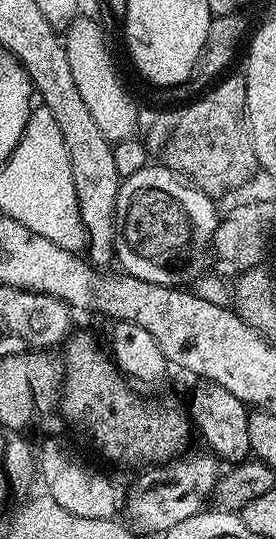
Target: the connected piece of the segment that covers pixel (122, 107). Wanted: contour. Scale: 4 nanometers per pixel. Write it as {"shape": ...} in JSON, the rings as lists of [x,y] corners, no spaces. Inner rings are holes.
{"shape":[[[78,16],[72,19],[65,31],[65,45],[69,56],[69,68],[73,71],[73,84],[77,84],[77,92],[81,92],[89,113],[93,115],[93,120],[99,122],[101,132],[107,137],[108,142],[114,144],[120,142],[122,138],[132,137],[137,130],[140,107],[135,106],[130,92],[123,87],[123,82],[119,79],[118,72],[115,71],[115,62],[111,59],[110,52],[107,51],[107,42],[103,39],[102,28],[93,19]]]}

